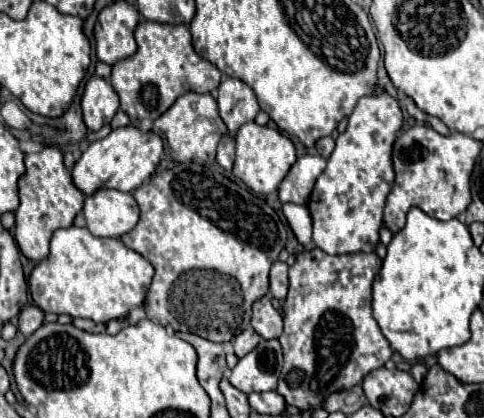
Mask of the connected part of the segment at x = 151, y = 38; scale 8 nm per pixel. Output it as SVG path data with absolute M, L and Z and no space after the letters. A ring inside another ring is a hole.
M141 19L133 35L137 41L135 55L117 61L111 69L111 85L117 91L121 99L121 109L129 115L129 119L157 119L183 93L211 93L217 89L221 81L221 71L213 63L203 61L195 55L187 25Z

